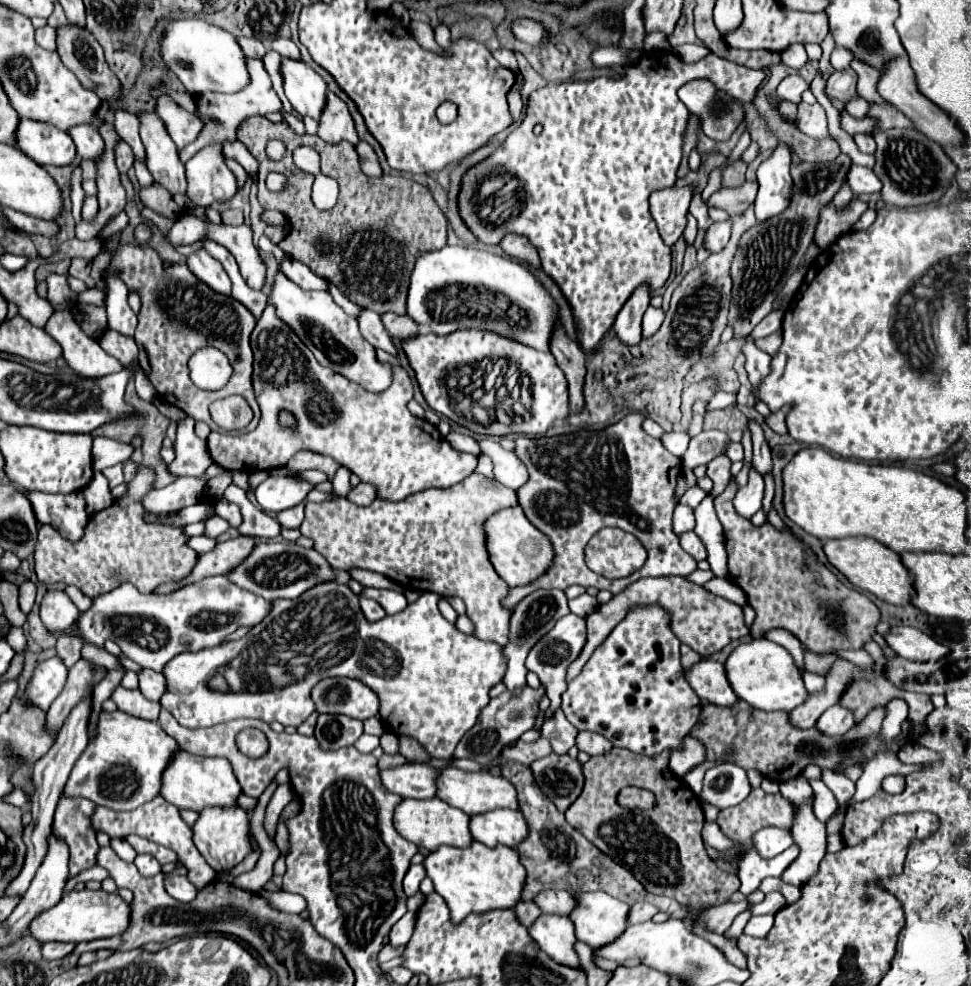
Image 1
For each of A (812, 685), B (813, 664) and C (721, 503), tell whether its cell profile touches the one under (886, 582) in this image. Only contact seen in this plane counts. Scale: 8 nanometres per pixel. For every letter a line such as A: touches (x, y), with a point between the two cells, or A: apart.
A: apart
B: apart
C: touches (861, 591)

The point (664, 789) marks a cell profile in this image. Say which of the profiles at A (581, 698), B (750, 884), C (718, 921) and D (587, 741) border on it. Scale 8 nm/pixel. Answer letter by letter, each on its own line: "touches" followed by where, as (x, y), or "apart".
A: touches (641, 753)
B: touches (739, 880)
C: touches (705, 925)
D: touches (602, 754)

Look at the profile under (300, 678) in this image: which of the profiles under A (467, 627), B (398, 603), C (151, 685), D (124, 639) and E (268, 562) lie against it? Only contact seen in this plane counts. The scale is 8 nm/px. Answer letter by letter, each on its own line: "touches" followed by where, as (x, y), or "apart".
A: touches (461, 630)
B: touches (398, 612)
C: touches (165, 687)
D: touches (190, 651)
E: touches (303, 591)

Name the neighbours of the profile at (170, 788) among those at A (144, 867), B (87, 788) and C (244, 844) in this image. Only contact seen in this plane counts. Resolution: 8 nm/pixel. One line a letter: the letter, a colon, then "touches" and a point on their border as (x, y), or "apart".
A: apart
B: touches (166, 770)
C: touches (218, 809)

